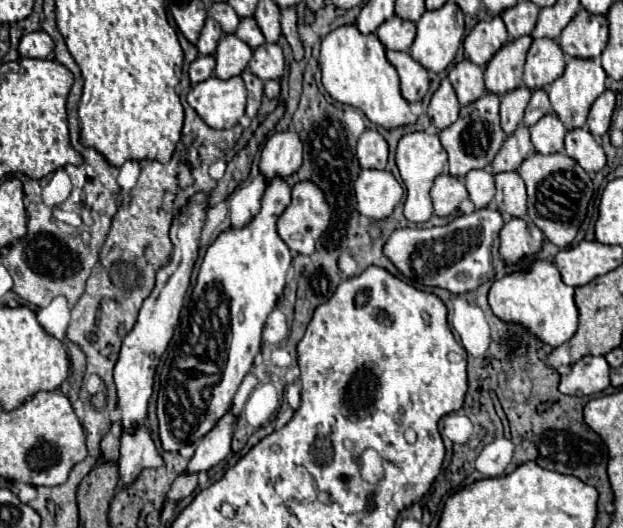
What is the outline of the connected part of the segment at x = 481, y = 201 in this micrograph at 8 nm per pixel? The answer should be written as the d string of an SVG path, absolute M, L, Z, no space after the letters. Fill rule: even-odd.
M483 168L471 170L465 178L463 184L467 186L469 198L473 200L475 208L485 208L493 202L495 198L495 178L491 172L485 172Z

